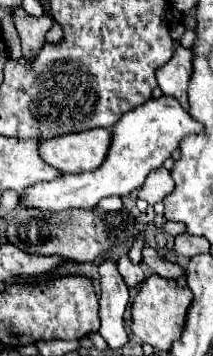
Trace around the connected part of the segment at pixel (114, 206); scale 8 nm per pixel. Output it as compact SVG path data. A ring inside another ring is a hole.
M112 196L108 198L103 198L98 206L98 214L102 214L102 212L111 212L118 211L123 208L123 203L120 197Z

